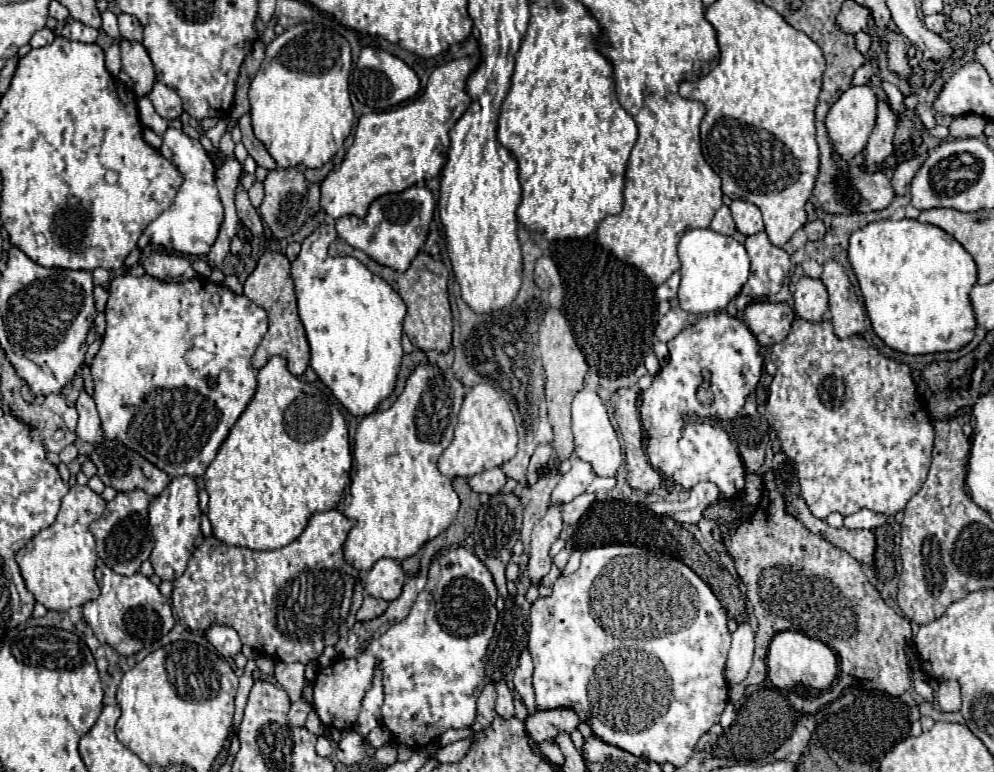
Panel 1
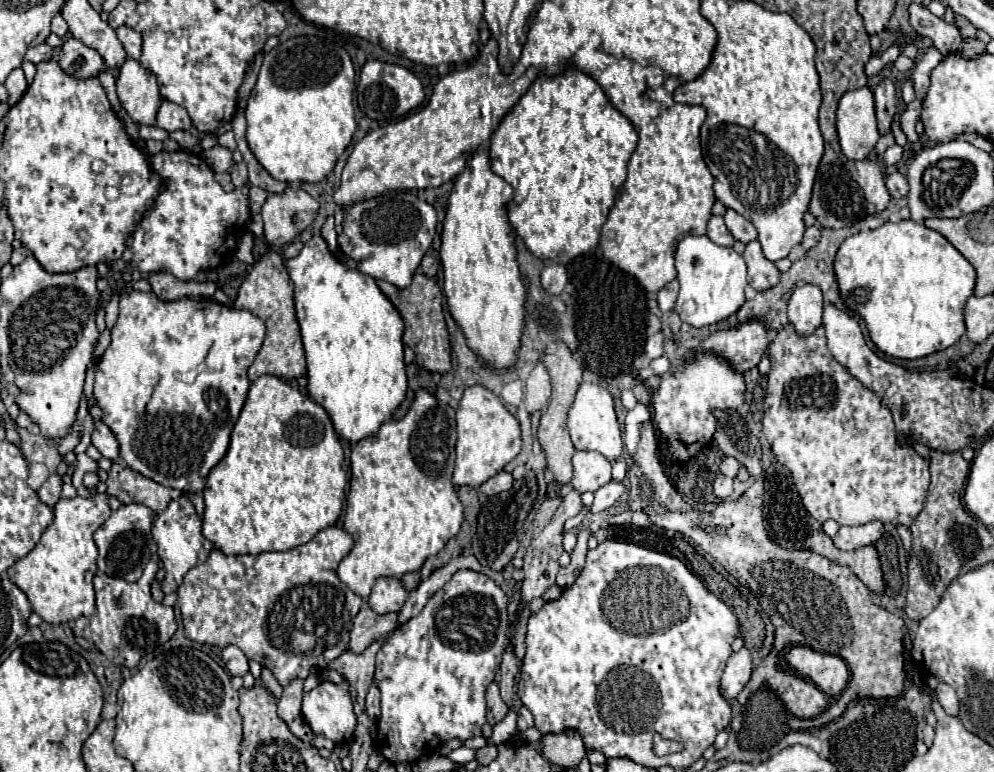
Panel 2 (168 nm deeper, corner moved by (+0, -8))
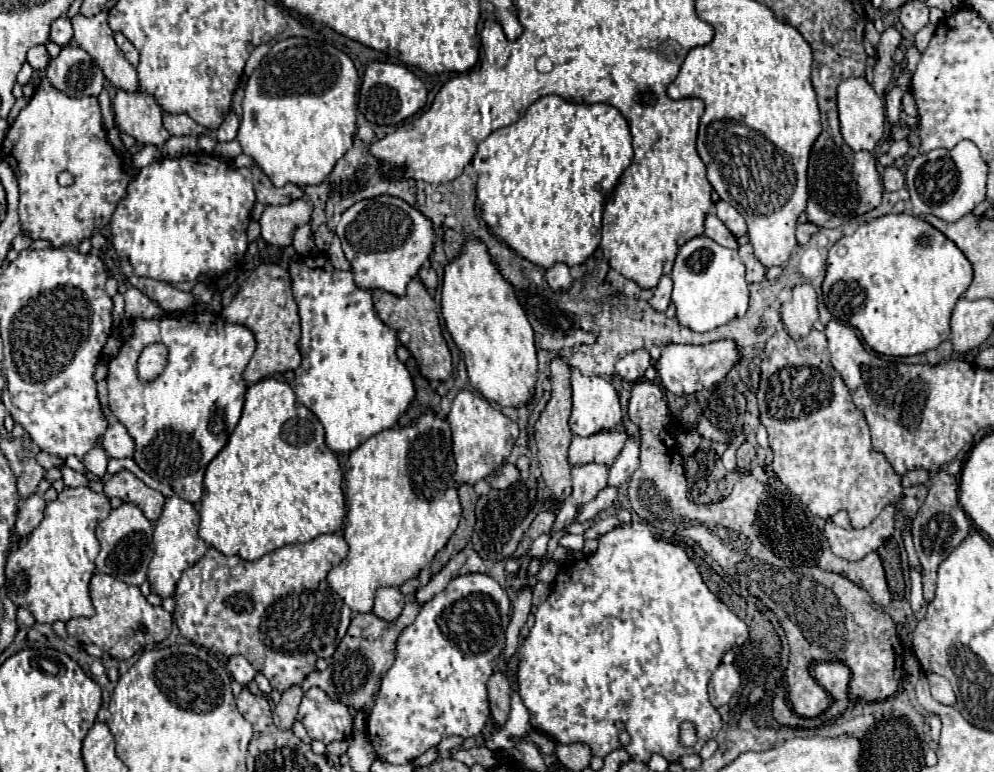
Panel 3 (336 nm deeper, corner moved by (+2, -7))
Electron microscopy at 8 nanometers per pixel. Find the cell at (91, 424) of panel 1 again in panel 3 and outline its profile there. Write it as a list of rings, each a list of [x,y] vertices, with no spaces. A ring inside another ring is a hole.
[[[113,423],[105,435],[103,435],[103,449],[109,457],[113,459],[123,459],[123,457],[133,457],[135,453],[135,441],[127,433],[123,423]]]

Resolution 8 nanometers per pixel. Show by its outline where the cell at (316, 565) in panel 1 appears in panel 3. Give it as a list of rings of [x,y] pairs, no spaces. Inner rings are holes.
[[[325,533],[309,543],[279,547],[257,561],[245,561],[237,555],[227,557],[209,547],[207,553],[181,575],[173,597],[173,619],[183,637],[227,657],[243,655],[255,671],[269,679],[275,691],[283,693],[293,685],[301,685],[303,679],[315,671],[315,661],[319,657],[329,659],[347,633],[351,611],[325,581],[329,569],[339,565],[347,557],[347,551],[349,547],[339,533]]]

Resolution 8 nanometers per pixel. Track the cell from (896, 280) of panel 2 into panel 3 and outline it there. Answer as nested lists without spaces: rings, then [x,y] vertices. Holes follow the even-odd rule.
[[[889,213],[859,225],[853,235],[841,237],[829,249],[823,299],[831,315],[859,329],[865,343],[873,351],[889,357],[907,357],[935,349],[939,343],[949,339],[951,311],[957,299],[971,285],[971,279],[971,263],[951,239],[947,239],[941,231],[937,231],[921,217]]]

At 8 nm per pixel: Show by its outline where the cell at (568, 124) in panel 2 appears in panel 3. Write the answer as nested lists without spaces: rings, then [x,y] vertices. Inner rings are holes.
[[[557,95],[541,97],[517,123],[493,131],[477,147],[473,169],[477,173],[475,193],[481,205],[481,219],[519,257],[527,257],[527,261],[543,269],[555,263],[565,263],[567,267],[581,265],[601,243],[603,207],[621,173],[631,165],[631,159],[629,125],[615,107],[603,103],[567,103]]]

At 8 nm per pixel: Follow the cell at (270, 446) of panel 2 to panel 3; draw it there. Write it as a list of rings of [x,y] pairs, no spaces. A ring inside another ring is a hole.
[[[265,377],[247,389],[239,425],[231,433],[227,445],[207,467],[199,513],[199,537],[223,555],[239,555],[247,561],[255,561],[279,547],[307,543],[317,535],[339,533],[343,529],[345,495],[339,461],[325,445],[323,425],[297,401],[287,383]]]

